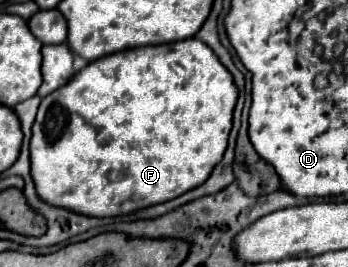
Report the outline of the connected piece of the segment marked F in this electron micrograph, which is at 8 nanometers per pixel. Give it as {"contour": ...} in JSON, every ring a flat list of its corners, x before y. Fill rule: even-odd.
{"contour":[[187,38,187,40,159,44,159,46,141,46,135,50,117,52,117,54,99,58,95,62,89,62,81,72,75,74,75,78,71,78,71,82,67,82,67,86,61,86,59,90,47,94,41,100,37,118,33,122,33,136,29,142,31,178,35,178,35,190,39,190,39,198,43,198,43,202,51,202,51,206,63,206,65,210,75,210,75,214,95,216,95,218,131,214,141,208,173,200,193,190,195,186,203,184,209,178,215,164,223,158,223,152,227,148,229,130,231,130,235,102,237,102,237,88,233,84,233,76,219,62,215,52,197,38]]}

